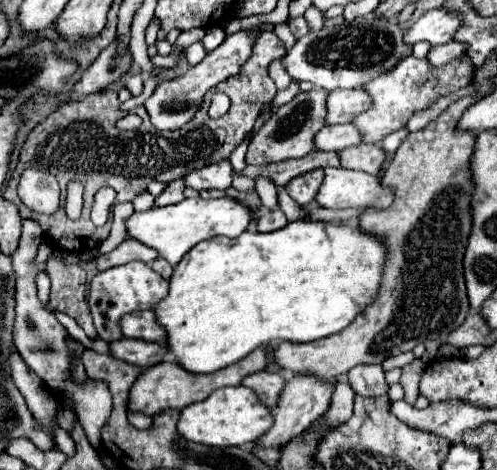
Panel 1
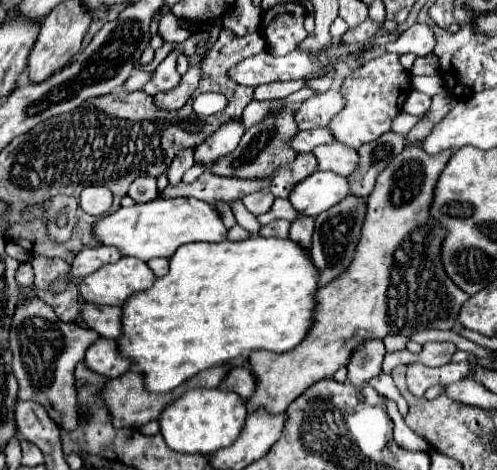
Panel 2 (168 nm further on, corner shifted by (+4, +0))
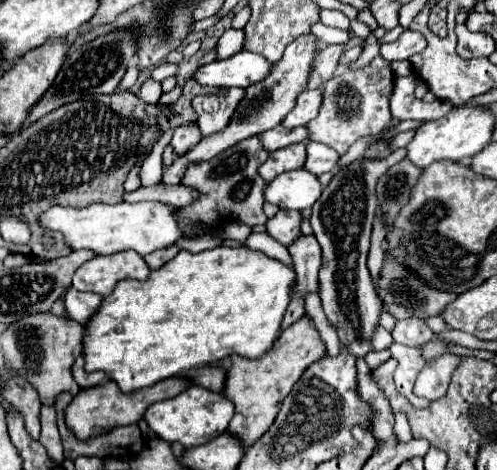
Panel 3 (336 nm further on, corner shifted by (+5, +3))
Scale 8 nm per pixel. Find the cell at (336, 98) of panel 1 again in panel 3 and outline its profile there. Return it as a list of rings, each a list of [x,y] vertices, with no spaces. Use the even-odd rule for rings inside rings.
[[[307,89],[303,91],[303,95],[299,95],[295,109],[283,119],[283,127],[301,127],[307,125],[311,119],[317,117],[317,111],[321,107],[321,89]]]

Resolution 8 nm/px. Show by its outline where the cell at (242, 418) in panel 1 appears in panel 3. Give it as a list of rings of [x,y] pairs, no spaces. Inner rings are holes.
[[[197,385],[185,389],[181,395],[173,397],[173,399],[153,403],[145,413],[145,421],[163,441],[167,441],[167,443],[177,441],[185,449],[205,445],[211,439],[215,439],[217,435],[225,433],[231,419],[233,419],[233,403],[225,395],[209,391],[205,387],[197,387]]]

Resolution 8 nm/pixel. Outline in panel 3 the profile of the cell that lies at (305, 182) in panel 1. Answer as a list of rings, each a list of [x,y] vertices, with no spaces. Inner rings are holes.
[[[295,143],[279,151],[273,151],[269,159],[259,167],[259,175],[269,183],[275,179],[275,175],[293,171],[293,169],[301,169],[305,165],[305,155],[307,155],[305,143]]]

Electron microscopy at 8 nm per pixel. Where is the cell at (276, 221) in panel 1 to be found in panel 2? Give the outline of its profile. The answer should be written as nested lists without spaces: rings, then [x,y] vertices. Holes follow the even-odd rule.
[[[274,220],[268,226],[262,226],[260,236],[274,236],[274,238],[288,238],[288,230],[290,230],[290,222],[288,220]]]

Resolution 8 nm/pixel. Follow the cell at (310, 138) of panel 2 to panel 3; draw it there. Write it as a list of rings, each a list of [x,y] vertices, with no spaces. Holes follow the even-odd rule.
[[[273,127],[265,133],[261,133],[261,143],[267,151],[275,151],[279,147],[289,147],[293,143],[301,143],[309,139],[309,131],[305,131],[305,127],[295,127],[295,129],[287,129],[287,127]]]

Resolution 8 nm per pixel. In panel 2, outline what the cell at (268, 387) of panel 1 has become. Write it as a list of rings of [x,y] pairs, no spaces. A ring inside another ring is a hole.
[[[236,366],[228,372],[230,374],[224,376],[222,384],[218,384],[218,390],[230,390],[242,398],[248,398],[254,392],[254,374],[250,374],[250,370],[244,366]]]

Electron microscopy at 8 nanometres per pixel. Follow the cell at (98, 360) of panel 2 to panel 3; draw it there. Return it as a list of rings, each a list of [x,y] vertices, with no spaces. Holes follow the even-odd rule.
[[[77,357],[75,365],[73,365],[73,377],[77,381],[77,385],[81,389],[87,389],[87,387],[95,387],[95,385],[101,385],[107,381],[107,375],[103,371],[97,371],[97,373],[87,373],[85,371],[85,357]]]

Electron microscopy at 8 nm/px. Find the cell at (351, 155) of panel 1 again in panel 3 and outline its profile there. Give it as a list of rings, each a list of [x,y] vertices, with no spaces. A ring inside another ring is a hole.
[[[309,141],[307,143],[305,169],[311,171],[313,175],[321,175],[321,173],[333,171],[337,161],[339,161],[339,155],[331,147],[325,147],[323,143],[317,143],[317,141]]]

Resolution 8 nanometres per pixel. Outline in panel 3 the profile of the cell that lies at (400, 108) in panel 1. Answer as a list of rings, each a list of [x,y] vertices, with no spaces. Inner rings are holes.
[[[379,55],[363,69],[343,69],[333,75],[323,91],[323,105],[319,115],[307,123],[311,131],[311,141],[325,143],[333,147],[339,155],[343,155],[357,139],[367,135],[379,135],[391,123],[389,99],[393,93],[393,69],[391,63],[381,59]]]

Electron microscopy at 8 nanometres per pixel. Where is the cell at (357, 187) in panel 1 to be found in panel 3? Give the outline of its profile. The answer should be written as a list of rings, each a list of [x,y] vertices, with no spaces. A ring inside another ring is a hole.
[[[287,171],[277,175],[265,189],[265,199],[269,203],[275,203],[279,209],[297,209],[297,211],[309,211],[313,203],[321,197],[323,185],[319,179],[305,171]]]

